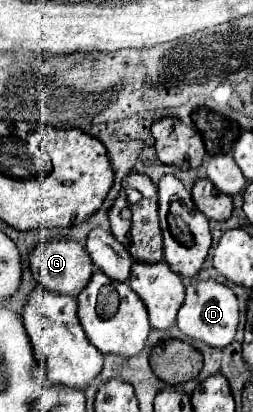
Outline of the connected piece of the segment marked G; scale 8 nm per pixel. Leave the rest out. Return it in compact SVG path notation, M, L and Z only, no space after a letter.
M68 237L50 239L50 241L42 241L40 245L36 245L30 253L30 263L32 263L30 269L34 273L34 279L40 285L44 285L50 291L56 291L62 295L72 295L72 297L76 297L86 287L86 283L90 281L92 269L94 269L86 247Z

